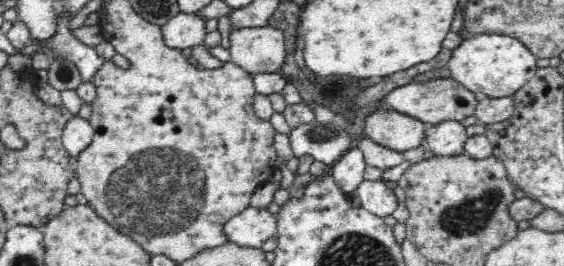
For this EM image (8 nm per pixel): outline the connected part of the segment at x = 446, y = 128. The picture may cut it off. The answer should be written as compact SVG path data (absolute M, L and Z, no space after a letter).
M442 121L426 129L425 147L435 156L458 156L464 153L467 134L461 122Z

